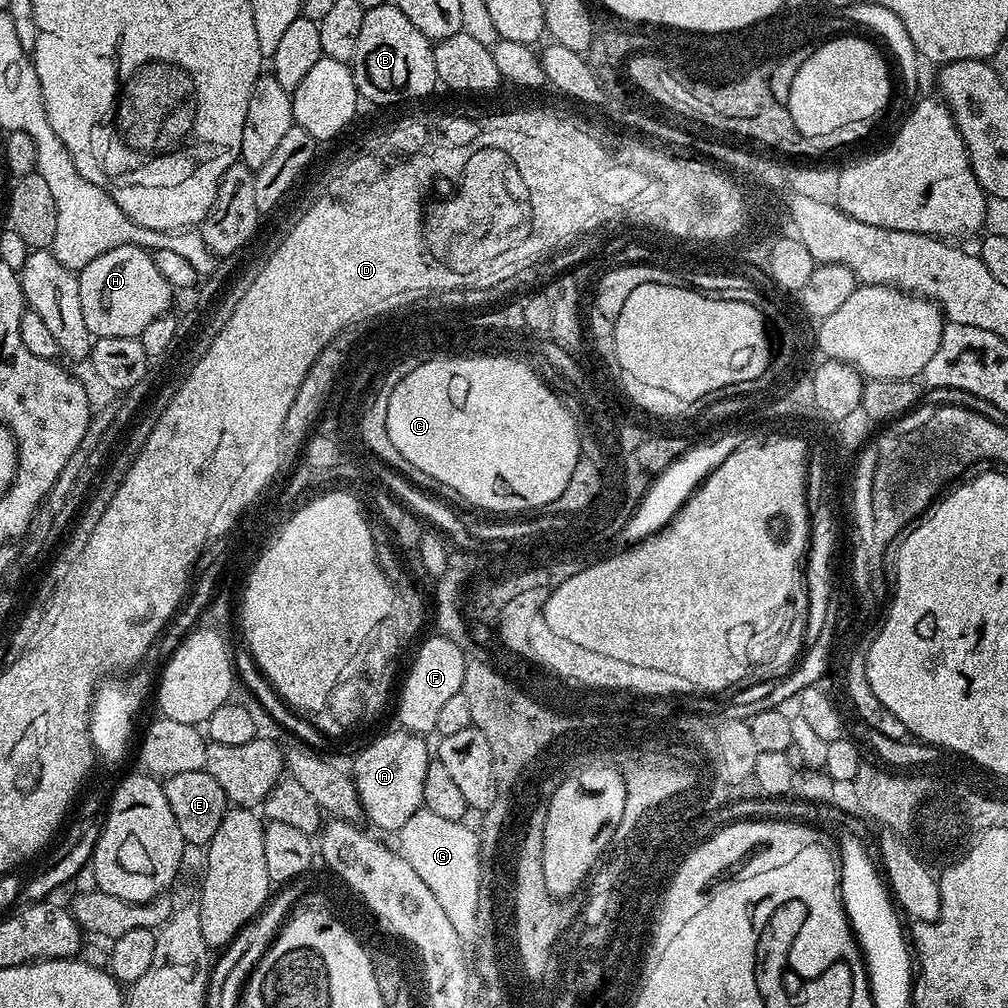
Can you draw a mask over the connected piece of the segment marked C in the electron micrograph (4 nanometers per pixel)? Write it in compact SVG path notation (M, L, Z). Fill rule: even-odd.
M489 356L480 362L448 362L447 360L437 360L419 368L420 372L412 372L412 375L404 378L403 383L395 387L390 394L390 402L386 410L386 430L390 434L390 442L396 443L400 452L412 460L412 464L420 464L424 472L432 472L432 476L440 476L444 484L452 484L452 488L460 488L468 500L482 502L487 508L493 510L503 510L510 508L514 514L525 514L531 508L544 510L548 505L552 505L566 490L566 482L570 482L570 473L574 471L574 466L579 462L580 438L576 420L569 412L565 401L541 377L535 367L527 368L523 359L516 359L514 356Z

